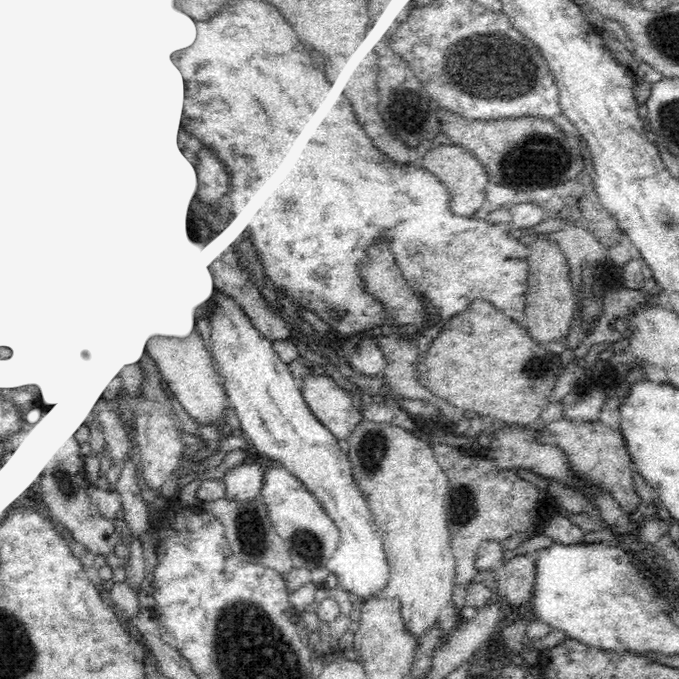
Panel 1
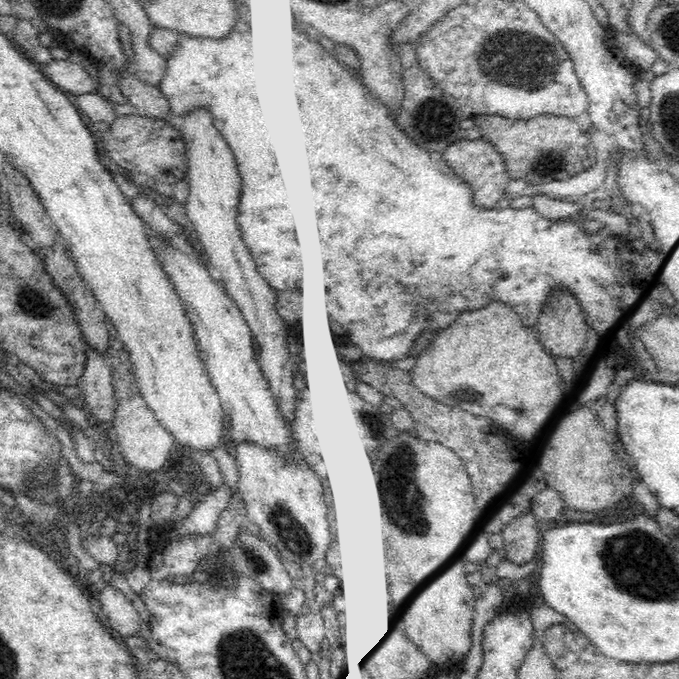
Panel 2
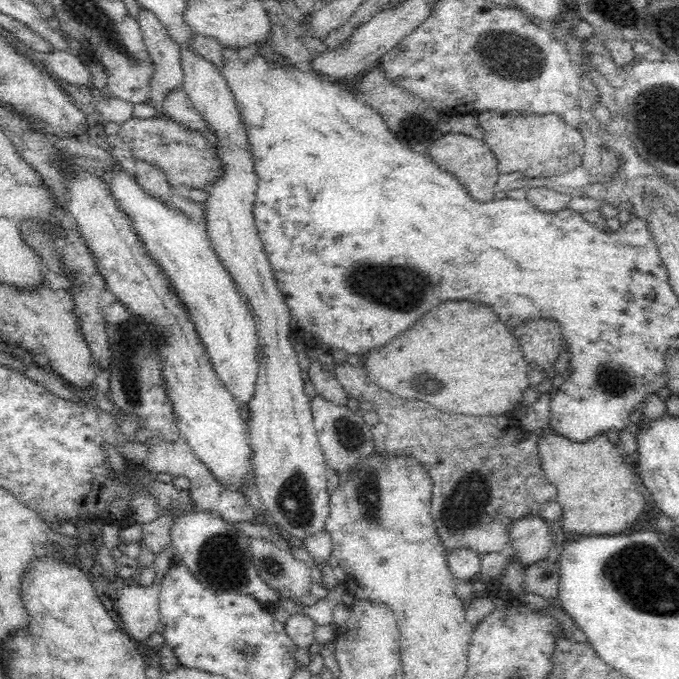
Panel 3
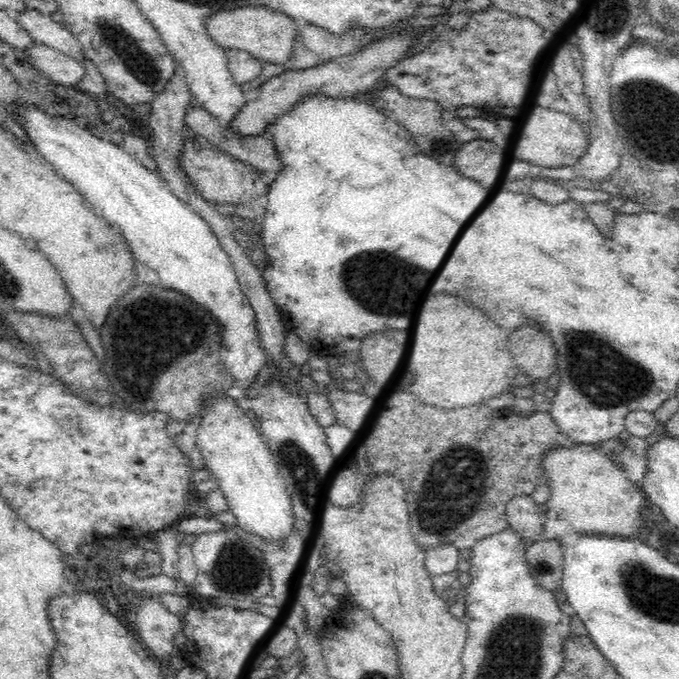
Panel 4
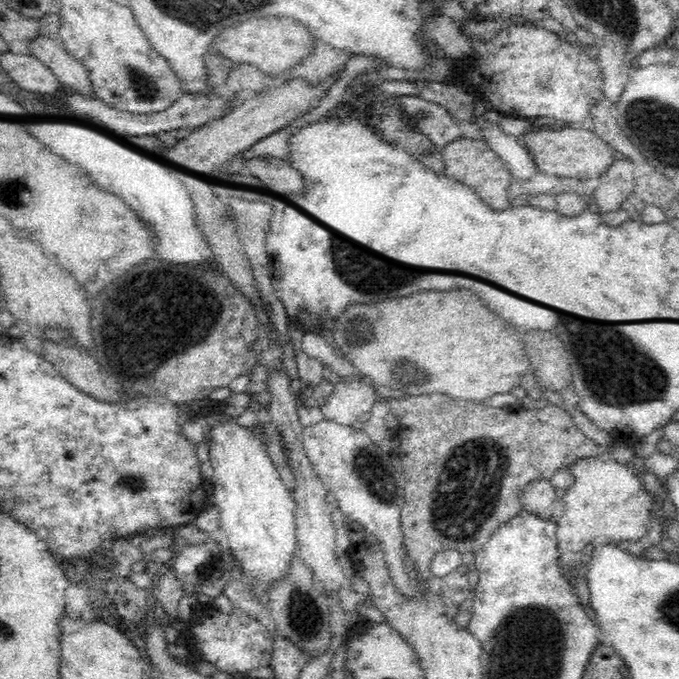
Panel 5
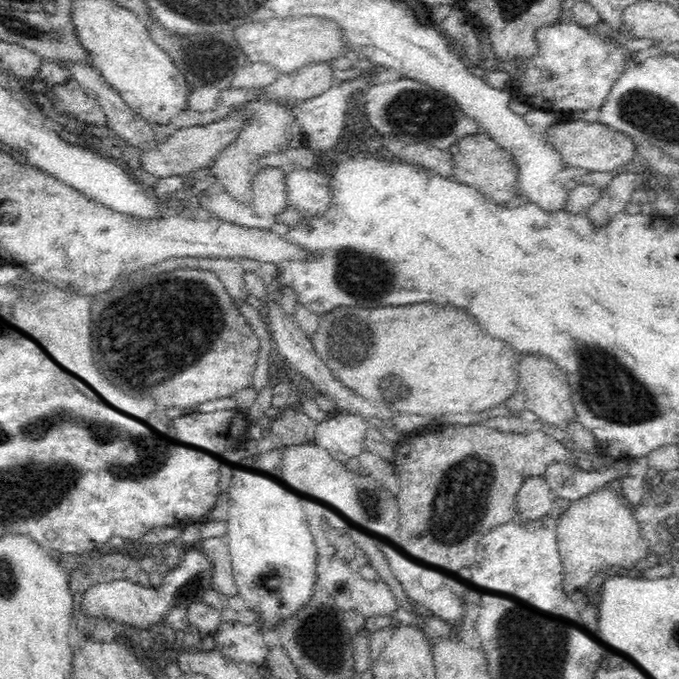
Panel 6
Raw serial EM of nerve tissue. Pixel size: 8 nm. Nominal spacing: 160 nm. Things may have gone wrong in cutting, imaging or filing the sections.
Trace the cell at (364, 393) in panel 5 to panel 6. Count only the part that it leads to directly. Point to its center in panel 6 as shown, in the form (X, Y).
(343, 436)

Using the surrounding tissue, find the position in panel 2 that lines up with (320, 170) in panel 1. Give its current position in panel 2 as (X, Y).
(333, 168)

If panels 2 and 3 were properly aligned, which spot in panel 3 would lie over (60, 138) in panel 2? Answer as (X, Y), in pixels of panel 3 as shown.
(71, 134)

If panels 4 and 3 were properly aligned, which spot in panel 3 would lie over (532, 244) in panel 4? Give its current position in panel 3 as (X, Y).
(540, 248)

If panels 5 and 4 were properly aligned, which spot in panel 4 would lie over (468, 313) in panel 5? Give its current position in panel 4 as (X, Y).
(453, 318)

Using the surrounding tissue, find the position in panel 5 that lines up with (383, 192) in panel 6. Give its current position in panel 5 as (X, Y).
(381, 199)

